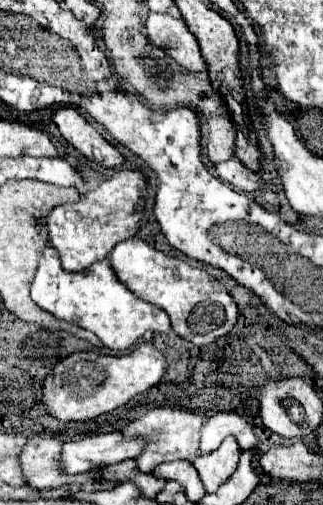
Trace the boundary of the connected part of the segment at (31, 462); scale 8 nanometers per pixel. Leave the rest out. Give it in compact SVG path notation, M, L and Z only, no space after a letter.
M30 437L28 445L22 451L22 471L26 477L26 483L36 489L54 489L68 483L88 483L98 481L98 469L92 467L90 473L80 475L66 475L60 473L60 439L44 439L44 437Z

